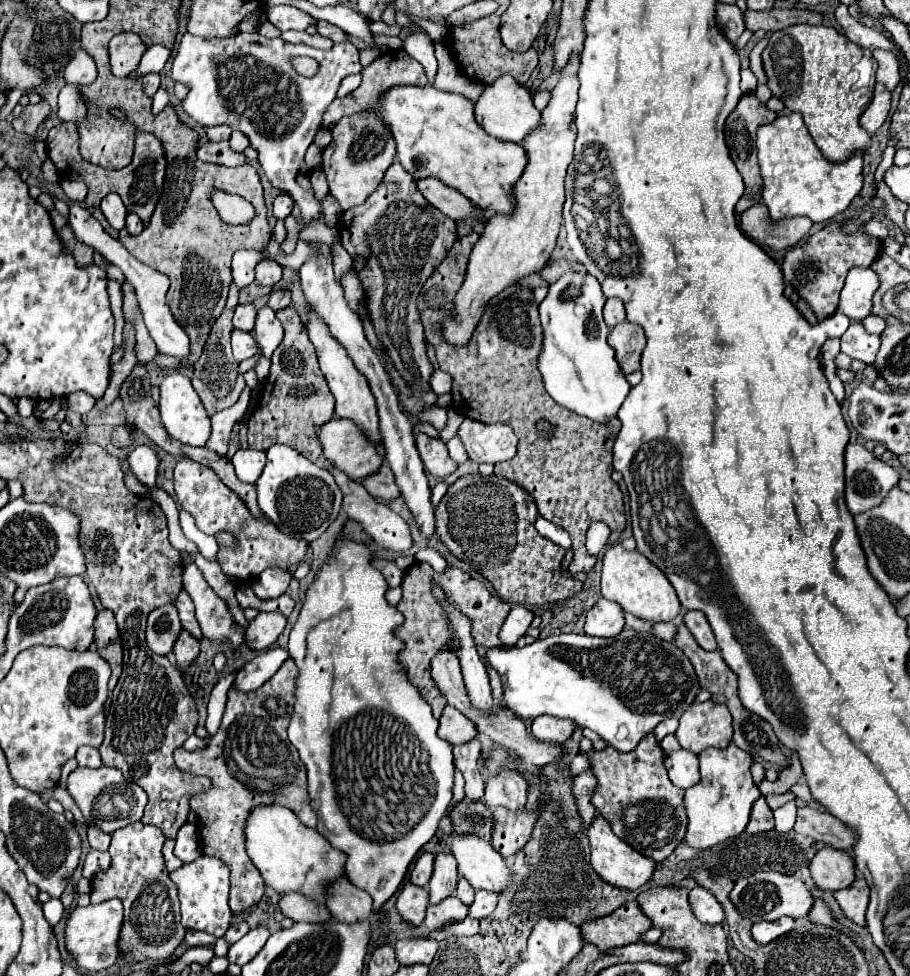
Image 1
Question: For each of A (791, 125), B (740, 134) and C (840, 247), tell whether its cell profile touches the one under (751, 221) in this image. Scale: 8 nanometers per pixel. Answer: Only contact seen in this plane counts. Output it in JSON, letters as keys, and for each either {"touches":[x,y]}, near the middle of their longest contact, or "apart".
{"A":{"touches":[786,216]},"B":{"touches":[749,207]},"C":{"touches":[794,245]}}

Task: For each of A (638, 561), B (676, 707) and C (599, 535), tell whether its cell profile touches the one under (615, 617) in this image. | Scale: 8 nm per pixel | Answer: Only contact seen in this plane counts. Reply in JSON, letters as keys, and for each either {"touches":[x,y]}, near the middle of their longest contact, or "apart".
{"A":{"touches":[615,602]},"B":{"touches":[603,637]},"C":"apart"}

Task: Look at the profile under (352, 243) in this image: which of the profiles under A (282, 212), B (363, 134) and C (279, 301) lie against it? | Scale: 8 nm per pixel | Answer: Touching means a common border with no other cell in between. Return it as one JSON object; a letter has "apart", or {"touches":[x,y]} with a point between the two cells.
{"A":"apart","B":{"touches":[375,188]},"C":"apart"}

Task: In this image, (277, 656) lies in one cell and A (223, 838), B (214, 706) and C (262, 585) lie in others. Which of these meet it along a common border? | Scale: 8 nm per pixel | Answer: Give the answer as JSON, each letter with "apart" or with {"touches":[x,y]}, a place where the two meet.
{"A":{"touches":[262,684]},"B":{"touches":[233,680]},"C":"apart"}

